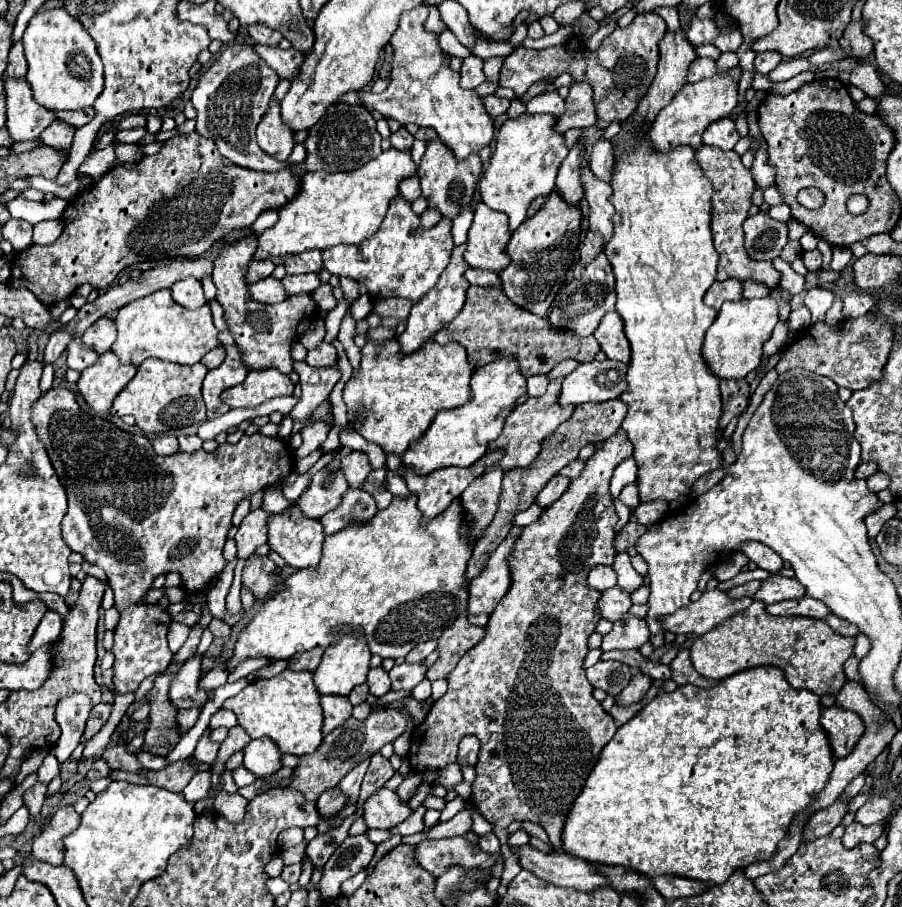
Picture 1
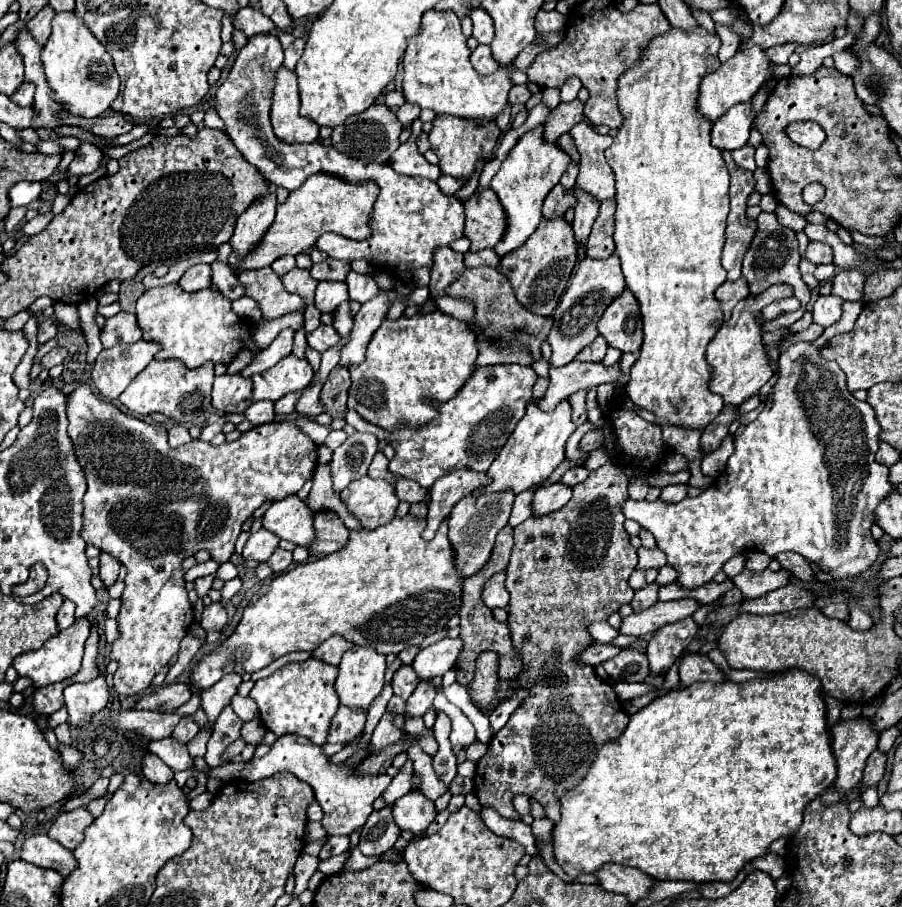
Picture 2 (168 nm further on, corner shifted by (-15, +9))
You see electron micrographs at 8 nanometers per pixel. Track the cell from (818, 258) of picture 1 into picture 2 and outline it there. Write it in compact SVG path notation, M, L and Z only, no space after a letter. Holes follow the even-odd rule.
M810 242L804 258L814 262L814 264L832 264L832 248L824 242Z

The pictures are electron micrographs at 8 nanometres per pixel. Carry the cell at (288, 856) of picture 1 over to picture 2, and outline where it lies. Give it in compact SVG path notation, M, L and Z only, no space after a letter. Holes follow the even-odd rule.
M286 734L286 736L280 736L272 744L272 750L266 756L252 758L250 762L246 762L240 774L248 782L256 782L260 778L268 778L268 776L272 776L276 772L284 772L284 770L296 774L300 780L304 780L312 786L316 800L324 812L322 826L326 828L326 832L330 836L350 836L352 832L362 830L366 818L374 810L372 808L374 800L386 790L386 786L392 780L386 774L382 774L382 776L358 776L358 772L356 772L358 766L360 766L360 762L356 762L356 764L332 764L330 756L326 756L322 752L322 746L312 744L304 736Z

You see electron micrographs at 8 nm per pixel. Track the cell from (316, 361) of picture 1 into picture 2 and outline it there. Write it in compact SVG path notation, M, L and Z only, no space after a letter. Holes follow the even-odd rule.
M320 324L316 330L312 330L312 332L306 334L306 340L308 340L308 344L310 344L314 350L324 352L324 350L328 350L332 344L336 344L336 340L340 340L340 338L336 336L336 330L334 330L332 326Z

